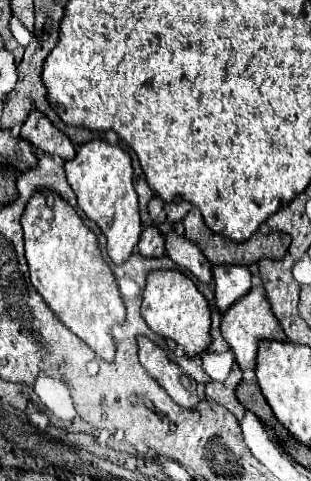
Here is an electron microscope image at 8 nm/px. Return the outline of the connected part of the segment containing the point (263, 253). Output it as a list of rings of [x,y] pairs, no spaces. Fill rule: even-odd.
[[[192,207],[190,213],[184,217],[184,235],[188,237],[188,241],[194,241],[204,257],[212,263],[212,265],[250,265],[250,263],[258,263],[260,259],[282,259],[288,251],[288,245],[290,245],[290,235],[288,233],[280,233],[280,231],[270,231],[270,233],[260,233],[256,231],[248,241],[244,243],[236,243],[232,239],[226,239],[226,237],[220,237],[216,233],[212,233],[212,229],[208,229],[208,225],[204,223],[202,219],[202,213]]]

